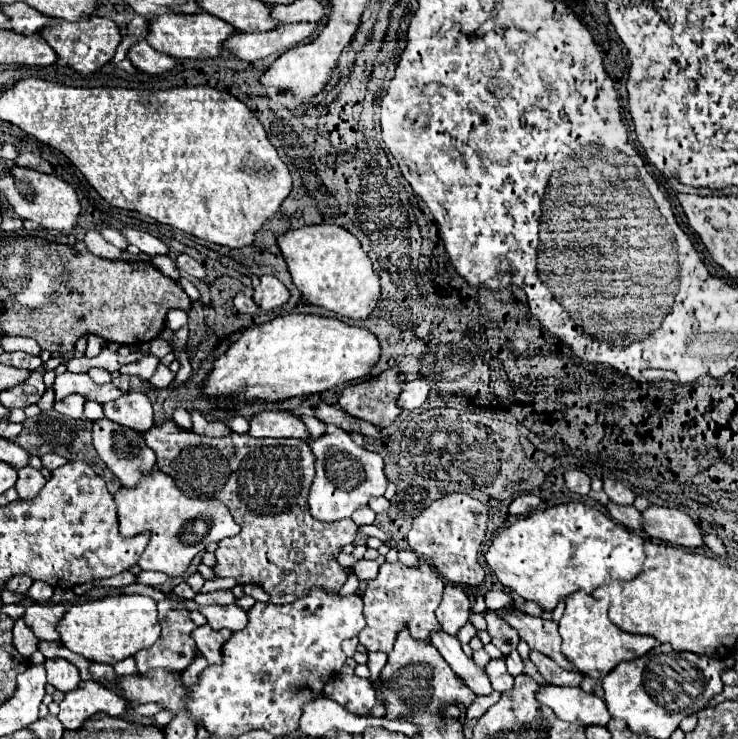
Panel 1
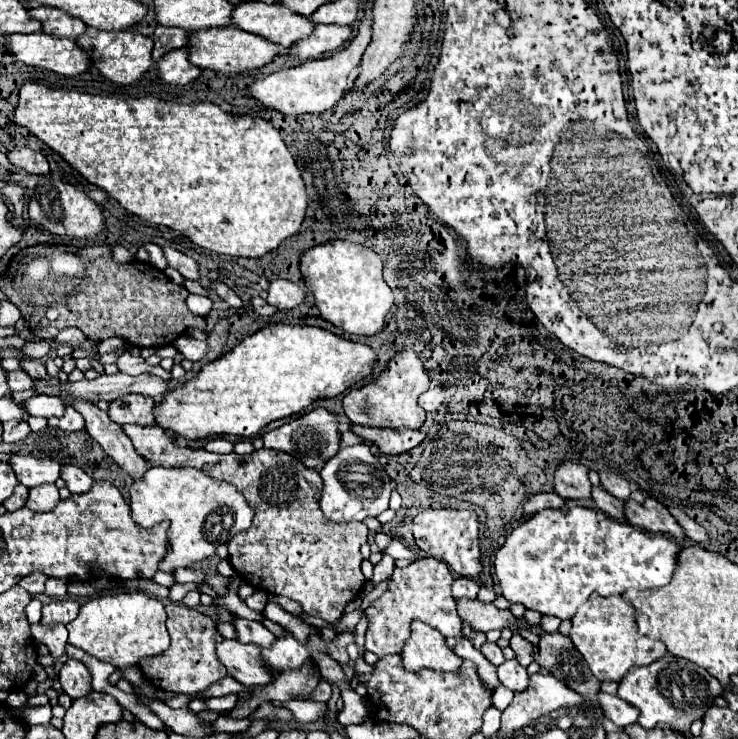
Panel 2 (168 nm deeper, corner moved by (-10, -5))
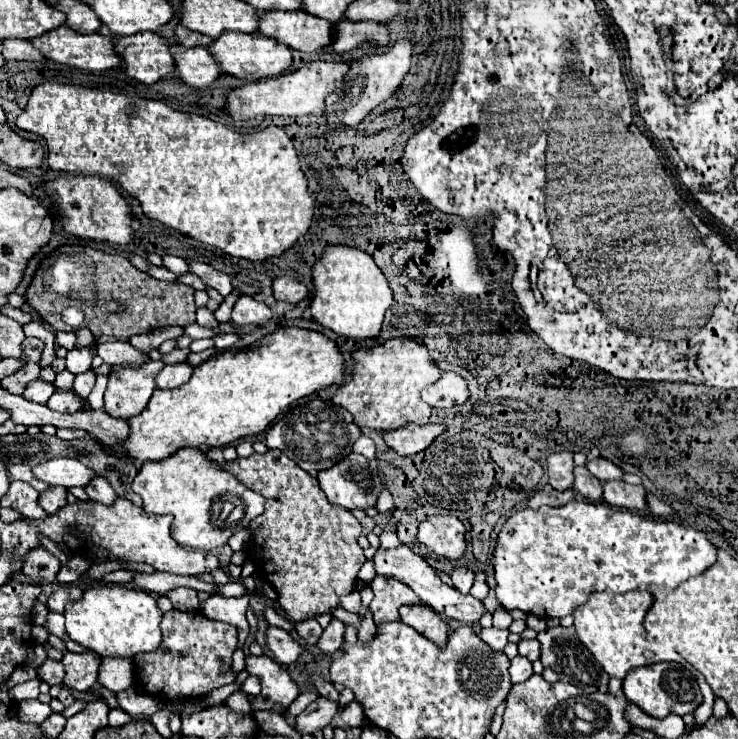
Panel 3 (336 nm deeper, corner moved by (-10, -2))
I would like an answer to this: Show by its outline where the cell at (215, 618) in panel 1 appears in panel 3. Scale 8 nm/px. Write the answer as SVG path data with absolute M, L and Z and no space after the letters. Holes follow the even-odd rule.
M268 626L266 628L266 650L274 656L276 662L288 666L288 664L298 662L300 644L294 642L286 630L276 628L276 626Z

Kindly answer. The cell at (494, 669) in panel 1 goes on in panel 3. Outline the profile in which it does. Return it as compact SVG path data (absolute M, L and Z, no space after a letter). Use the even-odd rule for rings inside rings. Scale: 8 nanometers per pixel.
M516 656L516 658L510 660L508 672L510 672L512 684L522 684L522 682L526 682L534 674L530 660L528 658L522 658L522 656Z

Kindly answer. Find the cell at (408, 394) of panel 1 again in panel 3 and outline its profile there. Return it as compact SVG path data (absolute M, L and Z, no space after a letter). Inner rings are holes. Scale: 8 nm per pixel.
M446 372L438 382L422 390L422 400L436 410L448 410L468 400L466 380L454 372Z

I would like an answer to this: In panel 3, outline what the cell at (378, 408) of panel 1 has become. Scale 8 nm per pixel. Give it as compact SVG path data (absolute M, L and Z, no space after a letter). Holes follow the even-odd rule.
M394 338L394 340L386 340L380 346L374 346L370 350L356 352L354 360L356 360L356 366L354 366L356 372L354 372L352 380L338 388L338 394L332 398L332 402L336 406L346 408L354 416L356 426L368 426L368 428L374 428L374 430L394 430L394 428L400 428L408 422L428 424L432 408L422 402L420 392L422 392L422 388L426 388L428 384L432 384L440 378L440 370L430 360L428 350L424 346L420 346L418 342L408 340L408 338Z

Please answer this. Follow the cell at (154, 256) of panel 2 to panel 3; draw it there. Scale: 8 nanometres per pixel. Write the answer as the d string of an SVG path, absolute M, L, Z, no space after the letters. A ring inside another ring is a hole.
M166 254L166 256L162 256L162 266L164 266L164 268L168 268L170 272L174 272L174 274L184 274L184 272L188 272L188 270L190 270L184 258L168 256L168 254Z

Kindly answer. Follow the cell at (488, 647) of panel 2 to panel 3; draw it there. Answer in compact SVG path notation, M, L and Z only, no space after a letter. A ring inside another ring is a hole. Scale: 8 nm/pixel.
M482 628L482 634L480 634L480 638L492 648L492 650L496 650L496 652L502 652L504 650L504 646L508 644L508 640L506 640L506 636L508 636L510 632L508 630L498 630L498 628Z

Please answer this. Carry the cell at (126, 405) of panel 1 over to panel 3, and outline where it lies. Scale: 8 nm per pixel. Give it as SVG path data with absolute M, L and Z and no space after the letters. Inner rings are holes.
M148 360L142 366L112 368L104 394L104 410L114 418L132 418L140 414L156 390L154 376L163 368L162 360Z

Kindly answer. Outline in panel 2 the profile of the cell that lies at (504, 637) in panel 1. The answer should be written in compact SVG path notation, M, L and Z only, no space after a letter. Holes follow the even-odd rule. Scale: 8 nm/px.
M518 633L510 639L510 647L514 649L516 661L518 661L522 667L528 667L528 665L534 661L534 645L528 643L524 637L520 637Z

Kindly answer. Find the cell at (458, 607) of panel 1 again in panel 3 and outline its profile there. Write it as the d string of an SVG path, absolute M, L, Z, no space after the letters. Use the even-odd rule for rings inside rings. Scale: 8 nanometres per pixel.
M456 568L450 574L450 578L452 578L454 588L460 590L462 594L468 594L470 588L472 588L472 584L474 584L474 572L470 568Z

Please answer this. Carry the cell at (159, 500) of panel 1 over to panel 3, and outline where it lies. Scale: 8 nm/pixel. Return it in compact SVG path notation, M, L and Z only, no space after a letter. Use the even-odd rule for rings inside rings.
M182 448L164 460L144 462L132 482L132 490L142 498L144 512L174 516L172 538L180 546L204 552L226 544L232 534L264 512L264 496L248 490L226 470L216 468L196 448Z

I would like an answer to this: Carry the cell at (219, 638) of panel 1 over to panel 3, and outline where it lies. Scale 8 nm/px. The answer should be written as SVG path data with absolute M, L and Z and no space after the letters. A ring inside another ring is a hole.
M248 654L246 656L246 672L256 676L262 684L262 692L251 703L252 711L270 710L274 704L282 704L284 708L300 694L298 686L286 672L286 668L274 662L270 656Z

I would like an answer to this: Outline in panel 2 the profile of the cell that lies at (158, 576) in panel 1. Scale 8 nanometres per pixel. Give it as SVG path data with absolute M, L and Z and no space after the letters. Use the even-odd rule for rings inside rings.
M180 567L180 573L174 575L178 583L204 583L206 575L200 569L192 569L192 567Z

